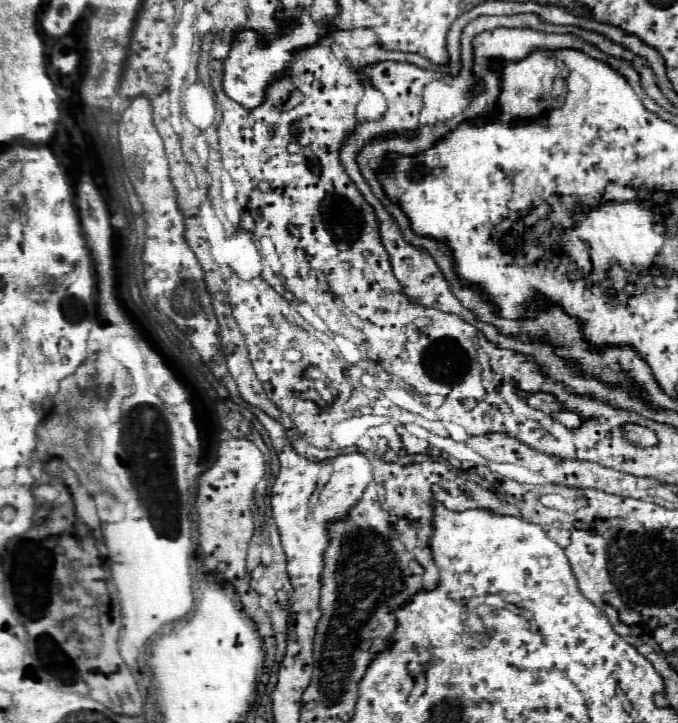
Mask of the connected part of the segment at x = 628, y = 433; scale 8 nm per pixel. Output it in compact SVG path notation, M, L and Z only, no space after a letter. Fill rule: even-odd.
M626 424L624 426L624 436L640 448L650 448L650 446L658 444L658 436L650 428L640 426L640 424Z

